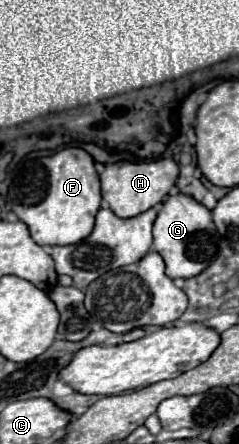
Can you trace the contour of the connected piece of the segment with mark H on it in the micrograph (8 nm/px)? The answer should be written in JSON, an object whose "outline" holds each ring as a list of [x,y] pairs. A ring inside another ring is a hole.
{"outline":[[[159,159],[151,163],[121,161],[115,165],[105,165],[105,171],[101,175],[103,201],[107,201],[109,209],[121,219],[137,217],[147,209],[151,209],[153,205],[161,203],[171,191],[171,187],[175,185],[177,177],[179,177],[179,167],[175,165],[173,159]]]}

